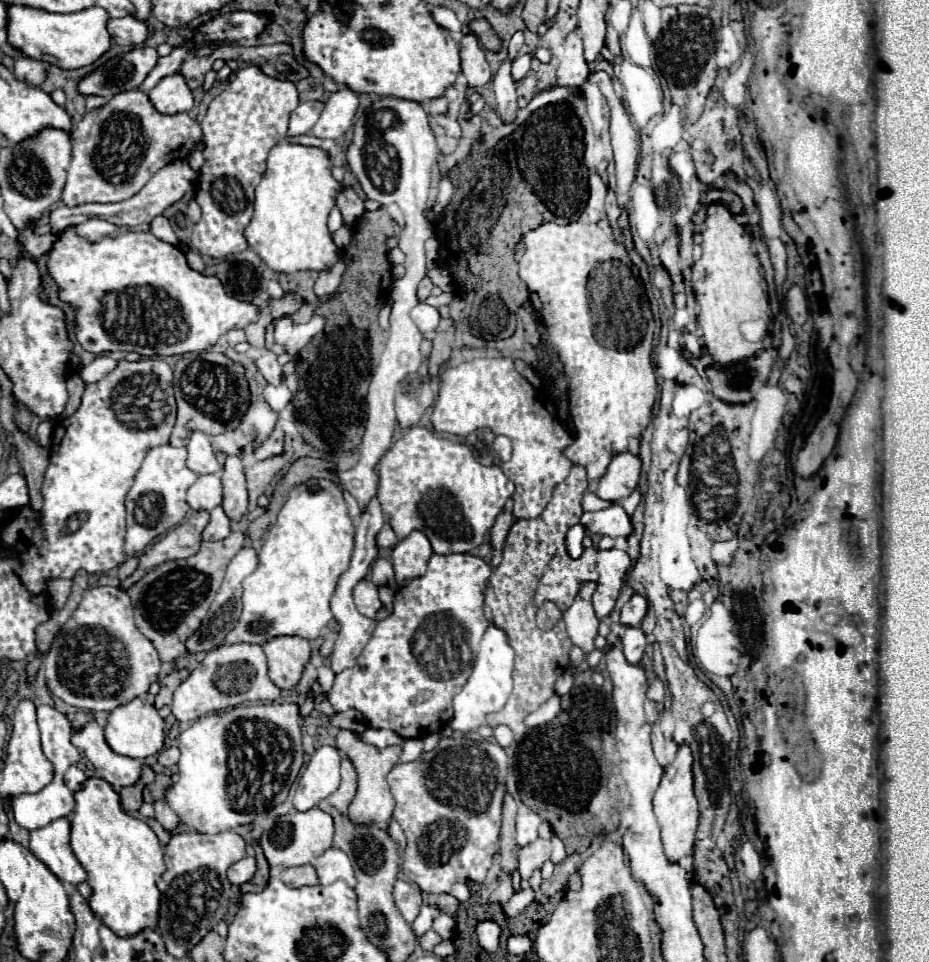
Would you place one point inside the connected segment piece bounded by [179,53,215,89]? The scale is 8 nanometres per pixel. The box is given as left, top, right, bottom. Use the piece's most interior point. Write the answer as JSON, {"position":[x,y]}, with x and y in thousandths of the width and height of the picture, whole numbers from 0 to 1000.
{"position":[209,72]}

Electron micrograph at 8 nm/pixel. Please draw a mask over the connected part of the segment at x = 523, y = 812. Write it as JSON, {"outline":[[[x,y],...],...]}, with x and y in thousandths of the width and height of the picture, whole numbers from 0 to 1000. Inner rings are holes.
{"outline":[[[559,837],[557,845],[557,876],[559,880],[567,880],[578,872],[578,862],[582,858],[582,849],[567,841],[565,837]]]}

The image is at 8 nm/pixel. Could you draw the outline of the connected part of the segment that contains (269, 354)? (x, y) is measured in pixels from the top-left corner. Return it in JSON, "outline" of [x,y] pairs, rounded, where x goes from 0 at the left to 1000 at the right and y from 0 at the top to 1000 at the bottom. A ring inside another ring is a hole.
{"outline":[[[283,365],[281,371],[274,373],[274,379],[279,384],[279,388],[287,394],[287,398],[294,398],[294,400],[300,400],[302,398],[302,379],[298,377],[298,369],[294,365]]]}

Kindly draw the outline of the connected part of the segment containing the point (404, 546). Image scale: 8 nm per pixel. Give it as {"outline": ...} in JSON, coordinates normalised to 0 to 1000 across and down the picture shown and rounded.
{"outline":[[[445,552],[440,558],[429,562],[423,571],[423,591],[427,608],[438,608],[447,600],[453,600],[460,594],[460,583],[466,577],[462,560],[453,552]]]}

